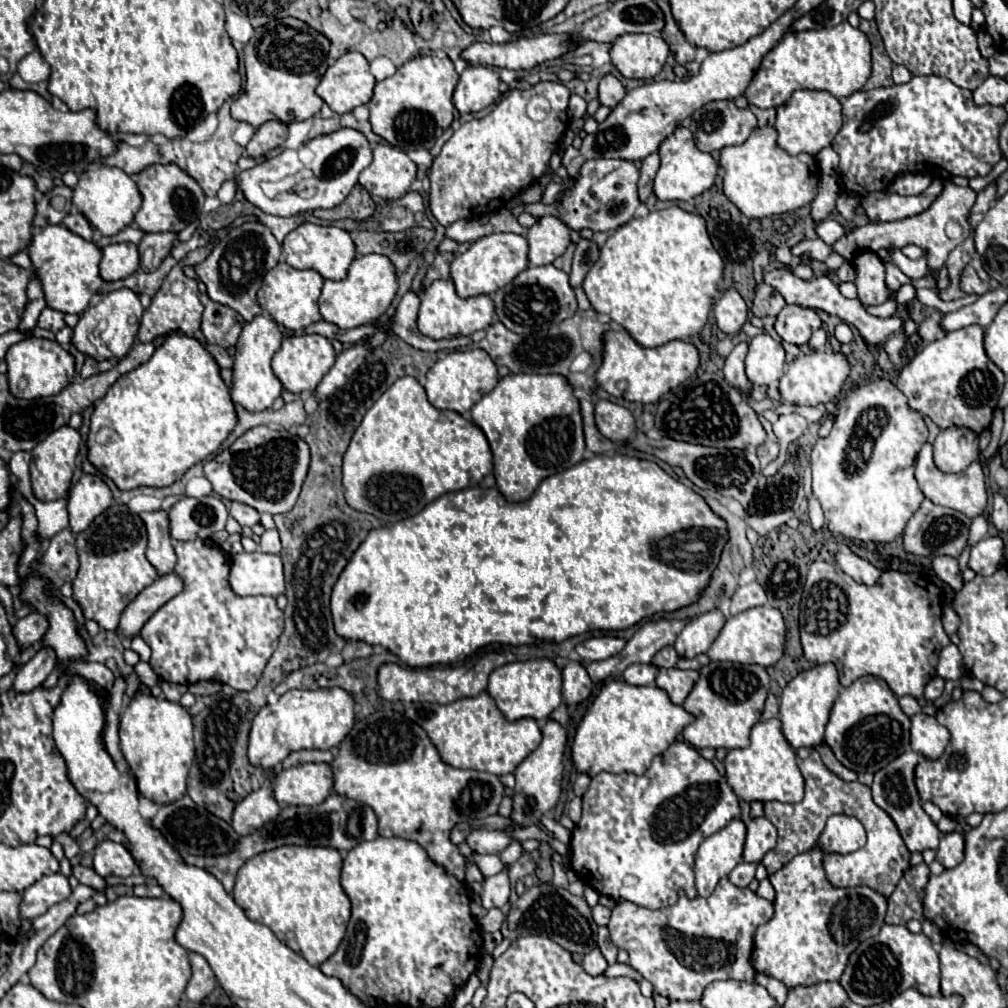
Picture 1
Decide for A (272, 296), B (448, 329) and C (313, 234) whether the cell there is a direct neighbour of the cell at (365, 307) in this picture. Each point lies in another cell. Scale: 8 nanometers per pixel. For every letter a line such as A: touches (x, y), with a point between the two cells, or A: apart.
A: touches (318, 299)
B: apart
C: touches (347, 272)

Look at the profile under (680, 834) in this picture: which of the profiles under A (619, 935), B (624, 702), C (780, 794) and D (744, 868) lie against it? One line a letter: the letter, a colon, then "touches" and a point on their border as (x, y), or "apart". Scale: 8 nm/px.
A: touches (658, 907)
B: touches (635, 773)
C: touches (732, 787)
D: apart

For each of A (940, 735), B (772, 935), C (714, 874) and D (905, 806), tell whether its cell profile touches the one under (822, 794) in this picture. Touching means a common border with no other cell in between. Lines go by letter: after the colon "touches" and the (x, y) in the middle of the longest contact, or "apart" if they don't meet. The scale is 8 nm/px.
A: apart
B: touches (837, 853)
C: apart
D: touches (891, 819)

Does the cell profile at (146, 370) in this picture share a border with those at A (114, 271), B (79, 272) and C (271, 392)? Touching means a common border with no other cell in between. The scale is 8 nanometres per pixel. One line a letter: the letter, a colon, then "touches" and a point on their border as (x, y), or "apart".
A: apart
B: apart
C: touches (231, 396)

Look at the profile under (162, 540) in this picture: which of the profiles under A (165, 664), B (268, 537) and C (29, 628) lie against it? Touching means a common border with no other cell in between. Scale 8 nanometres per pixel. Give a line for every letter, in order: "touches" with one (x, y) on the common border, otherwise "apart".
A: touches (175, 553)
B: apart
C: apart

